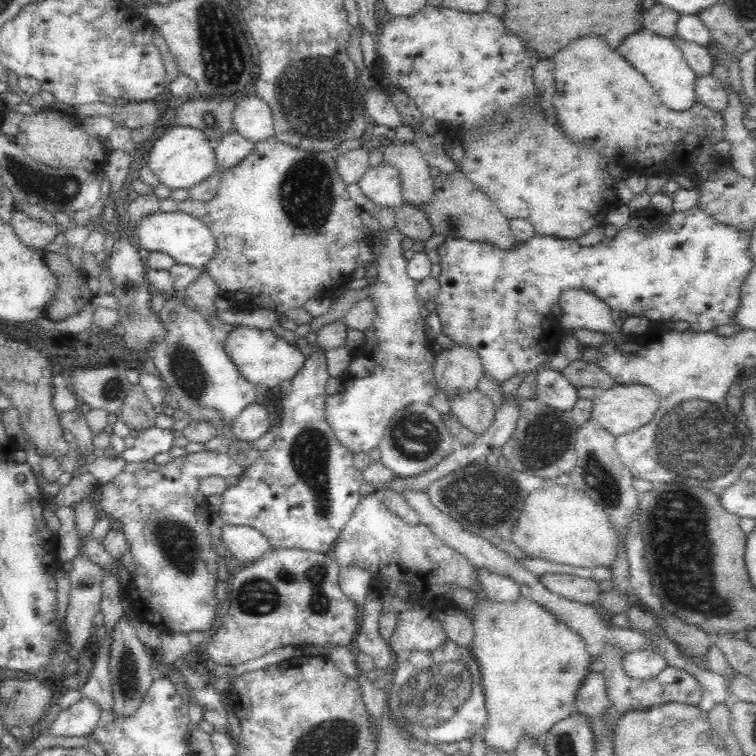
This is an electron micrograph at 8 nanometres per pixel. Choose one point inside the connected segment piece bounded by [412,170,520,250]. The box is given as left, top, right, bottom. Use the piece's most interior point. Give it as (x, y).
(458, 209)

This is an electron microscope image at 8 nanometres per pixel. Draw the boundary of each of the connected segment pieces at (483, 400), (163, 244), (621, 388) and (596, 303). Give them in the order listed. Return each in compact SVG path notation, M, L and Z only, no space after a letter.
M477 388L461 392L449 400L451 414L476 436L484 436L492 428L495 404Z
M160 210L146 215L134 226L134 239L143 254L162 252L170 255L176 264L188 265L192 268L203 268L216 252L216 237L208 225L199 218L183 212L162 212Z
M618 383L612 388L600 391L593 398L591 417L615 438L636 432L638 428L646 426L656 414L659 407L659 394L651 387L644 384L623 385Z
M566 289L557 303L562 309L560 326L574 334L576 330L611 333L615 328L612 310L584 289Z

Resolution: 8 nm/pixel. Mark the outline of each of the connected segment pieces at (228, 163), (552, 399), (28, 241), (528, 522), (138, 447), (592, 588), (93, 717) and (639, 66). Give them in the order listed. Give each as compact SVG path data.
M238 132L225 134L214 146L214 156L218 170L224 172L240 164L251 150L254 143L242 137Z
M542 369L536 374L534 397L556 410L568 410L574 406L576 387L556 370Z
M20 209L14 210L11 214L11 225L16 237L28 248L44 249L54 240L56 234L63 232L60 226L54 223L50 225L36 219Z
M549 480L543 489L532 492L526 499L524 510L511 528L511 540L533 557L590 569L598 566L611 568L611 564L617 559L617 550L624 545L621 534L610 522L607 512L594 499L570 483L562 486Z
M152 425L140 431L131 448L126 448L119 457L127 462L150 460L160 453L169 452L173 446L172 429L162 429Z
M547 573L540 576L540 582L550 592L582 604L597 603L598 598L601 598L602 591L592 579L586 580L572 574Z
M82 697L79 702L61 709L57 717L38 727L34 733L50 737L73 737L92 735L96 728L101 712L98 704L86 697Z
M644 28L632 32L626 36L616 51L636 69L650 83L654 93L662 102L672 110L686 110L690 108L695 98L694 80L697 74L688 66L680 47L674 42L673 37L664 37L659 34L646 31Z

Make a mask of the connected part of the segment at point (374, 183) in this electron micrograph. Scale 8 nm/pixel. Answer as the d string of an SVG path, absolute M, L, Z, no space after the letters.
M380 163L369 167L357 182L362 194L382 207L397 208L402 204L400 173L392 165Z

